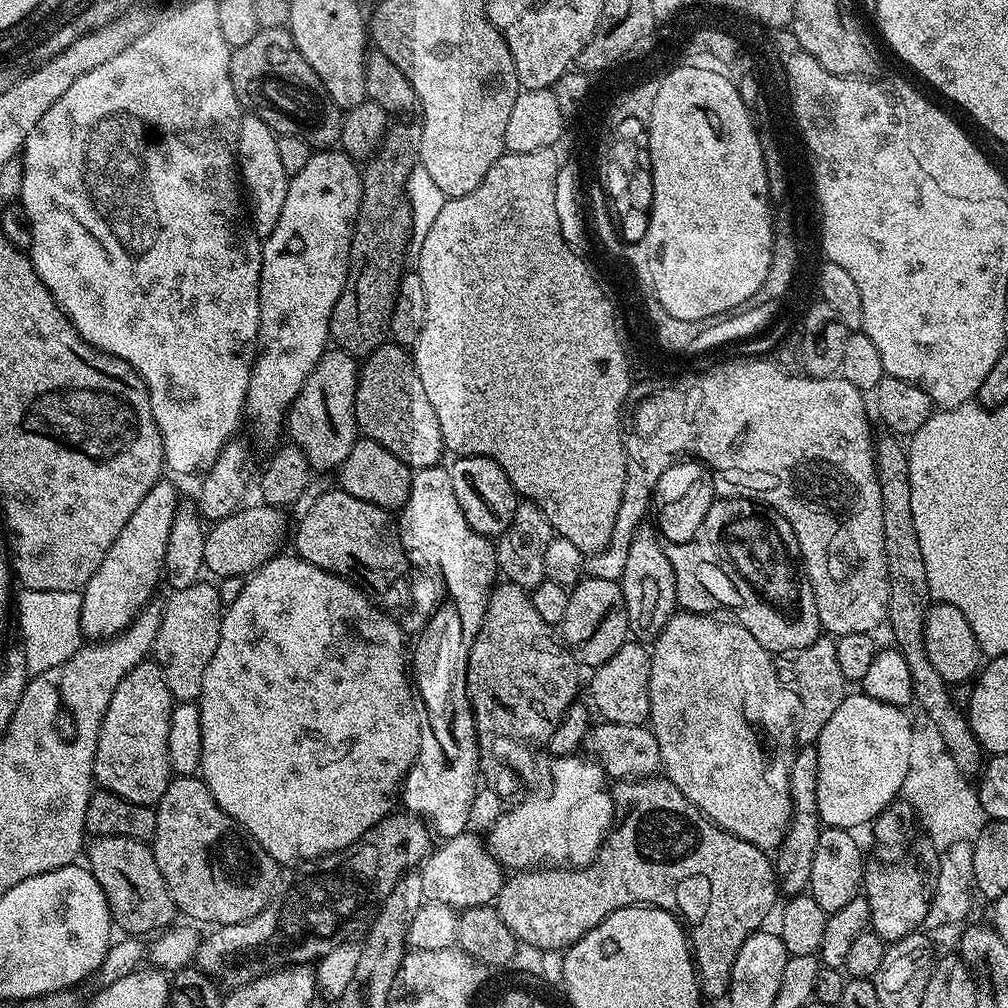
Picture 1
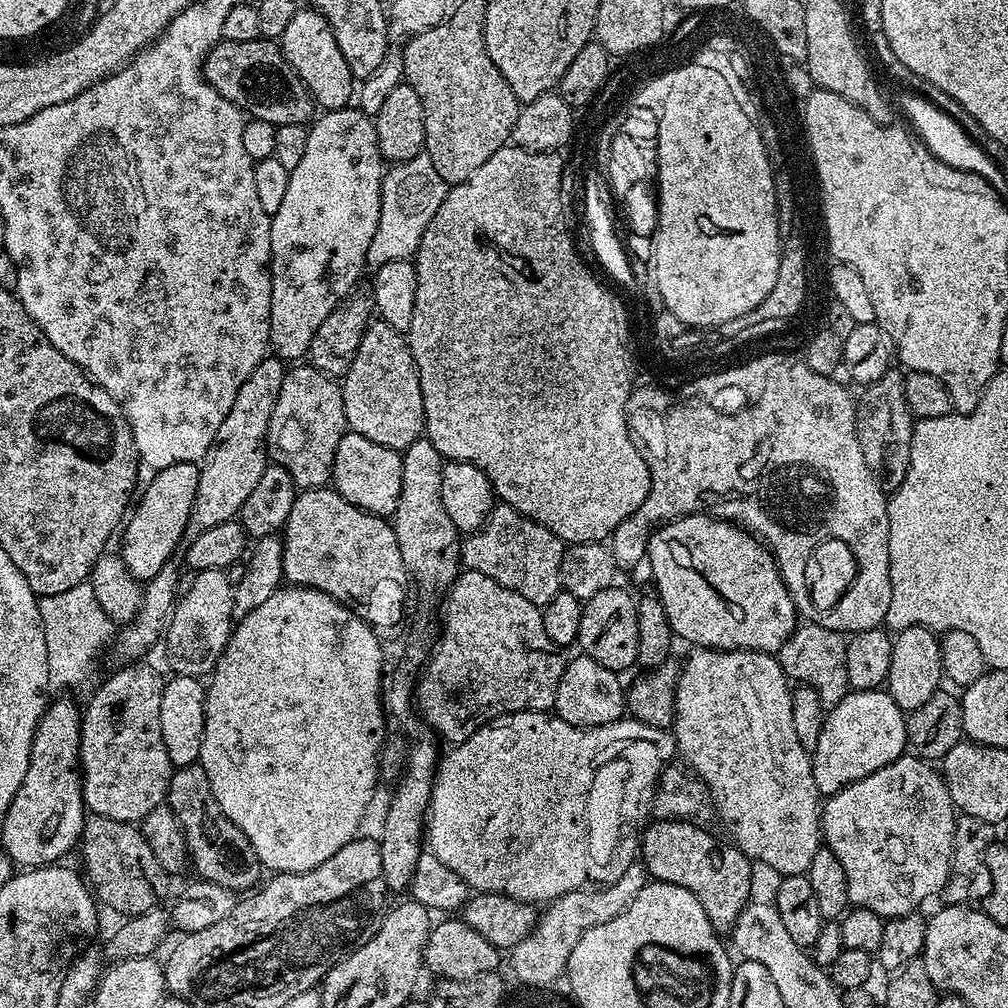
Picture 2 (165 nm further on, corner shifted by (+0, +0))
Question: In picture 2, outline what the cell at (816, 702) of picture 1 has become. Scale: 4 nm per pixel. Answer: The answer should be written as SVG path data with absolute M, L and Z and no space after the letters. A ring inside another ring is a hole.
M811 622L801 623L780 647L778 659L789 681L803 682L811 686L826 706L836 704L850 690L846 678L845 637L826 626Z

